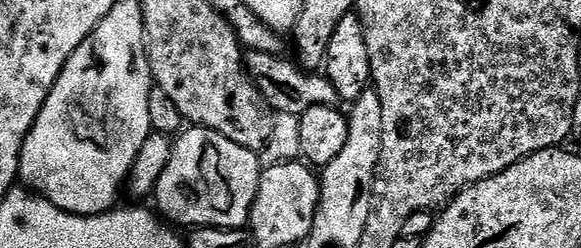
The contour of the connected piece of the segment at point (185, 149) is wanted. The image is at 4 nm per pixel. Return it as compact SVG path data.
M187 128L174 139L169 164L165 164L165 172L161 172L155 185L153 202L159 205L158 213L176 227L212 226L222 230L241 230L250 223L251 209L259 191L260 173L261 158L256 151L241 148L241 144L233 144L233 140L212 130Z

